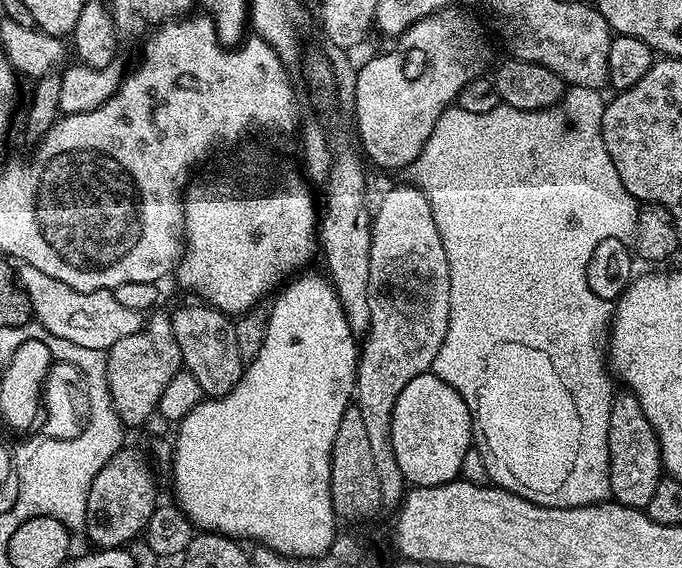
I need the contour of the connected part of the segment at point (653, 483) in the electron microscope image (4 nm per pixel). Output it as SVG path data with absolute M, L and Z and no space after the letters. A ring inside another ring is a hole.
M627 390L617 391L612 397L608 449L611 499L627 508L647 509L650 498L662 478L664 463L660 457L660 443L646 414L642 414L642 406L638 406L638 402Z

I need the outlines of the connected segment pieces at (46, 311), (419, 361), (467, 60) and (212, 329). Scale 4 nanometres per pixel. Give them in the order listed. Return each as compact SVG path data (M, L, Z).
M20 264L15 269L14 280L30 302L35 323L40 323L51 335L49 337L66 339L79 348L104 352L112 348L118 338L130 338L130 334L140 331L146 323L141 313L120 305L107 288L79 292L29 264Z
M403 182L397 188L392 188L380 200L380 205L375 205L372 218L372 245L370 246L370 278L368 279L368 301L370 302L370 324L362 343L358 348L358 359L356 361L356 390L354 393L354 407L358 414L362 414L362 423L365 426L366 434L370 441L370 450L374 453L374 466L378 470L378 486L380 487L380 498L385 505L399 505L403 500L406 491L406 481L402 470L398 470L398 458L394 458L394 446L390 438L390 426L392 425L392 415L394 414L394 402L398 394L402 394L402 389L406 387L406 382L418 374L429 371L438 354L442 344L442 338L446 336L446 326L450 316L450 274L448 273L448 263L446 262L446 252L442 250L442 240L438 234L438 228L434 226L434 216L430 214L430 202L426 202L426 194L411 183Z
M459 6L451 8L443 8L434 14L430 14L426 18L422 18L418 22L414 22L414 26L410 26L403 34L395 37L393 46L389 52L384 52L381 56L376 56L373 60L368 60L364 65L359 65L356 73L356 102L354 112L356 112L356 132L360 135L360 144L364 147L363 155L368 155L367 163L369 165L377 164L380 168L400 168L405 169L408 165L416 160L418 154L422 150L422 146L426 142L426 138L430 136L430 130L434 128L434 122L438 120L444 109L449 107L455 101L457 94L462 90L462 86L466 86L471 80L479 80L485 75L484 72L488 68L488 44L484 41L484 32L480 29L480 24L468 12L463 12Z
M203 302L195 303L171 313L172 329L178 342L180 358L183 367L192 375L194 382L198 382L205 397L224 396L234 390L234 386L238 386L246 367L246 362L238 354L236 325L217 308Z

